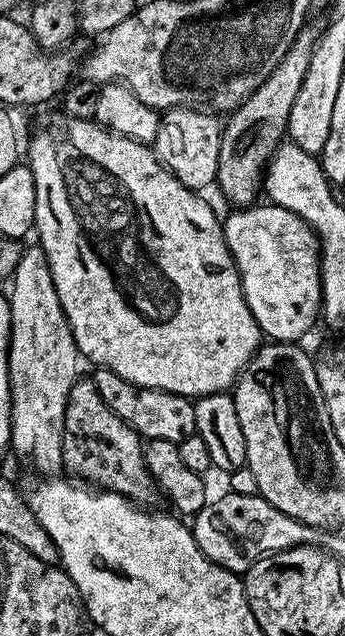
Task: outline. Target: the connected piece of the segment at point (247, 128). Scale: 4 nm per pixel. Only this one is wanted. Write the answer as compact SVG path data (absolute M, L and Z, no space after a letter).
M311 24L306 25L270 77L249 99L244 100L230 113L224 123L216 185L225 197L235 204L233 206L248 207L258 199L258 192L260 195L266 164L286 135L289 110L292 109L293 101L297 98L297 92L309 68L309 58L315 49L318 33L317 28L314 29Z

